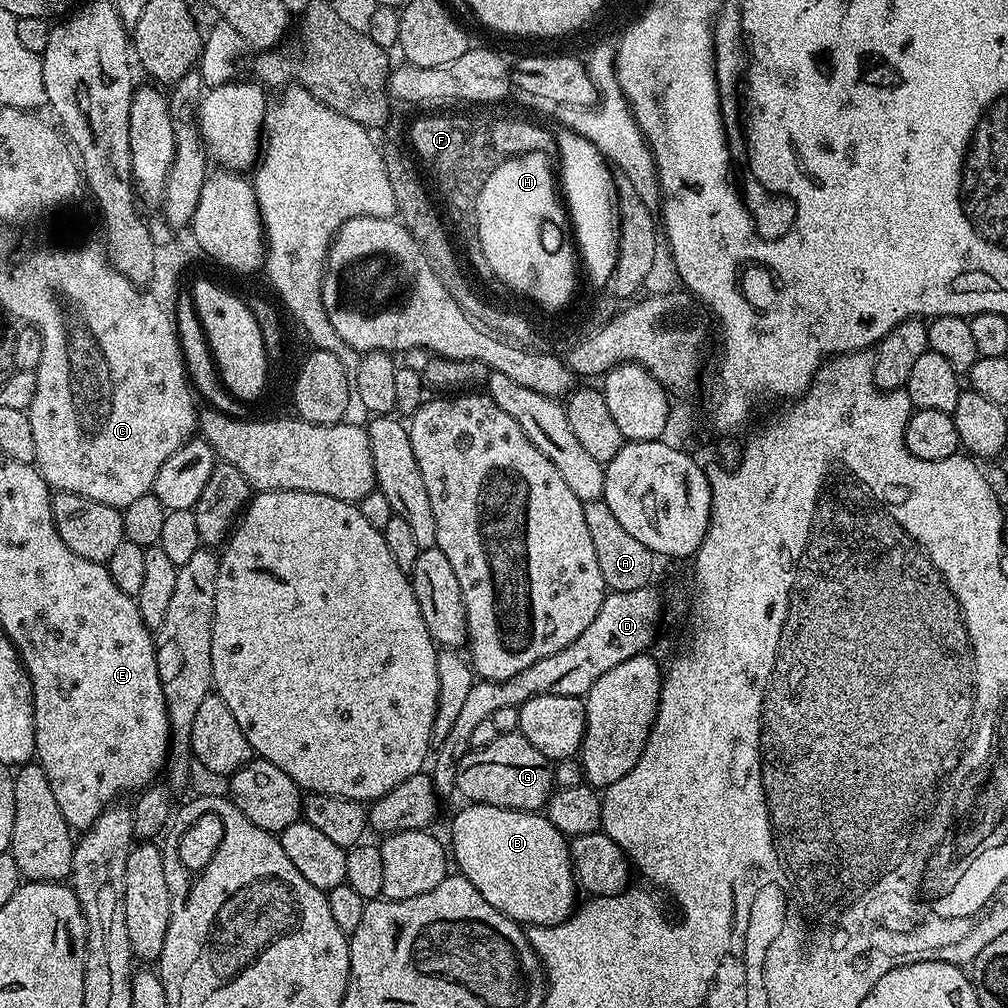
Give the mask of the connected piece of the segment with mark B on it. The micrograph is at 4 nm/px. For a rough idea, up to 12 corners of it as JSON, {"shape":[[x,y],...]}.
{"shape":[[463,805],[450,856],[521,926],[577,907],[569,837],[540,812]]}

